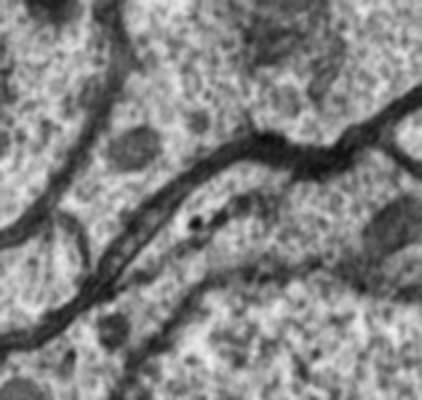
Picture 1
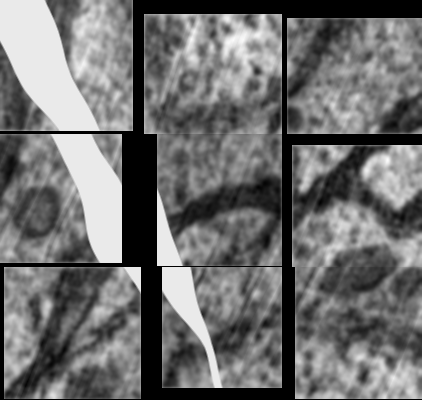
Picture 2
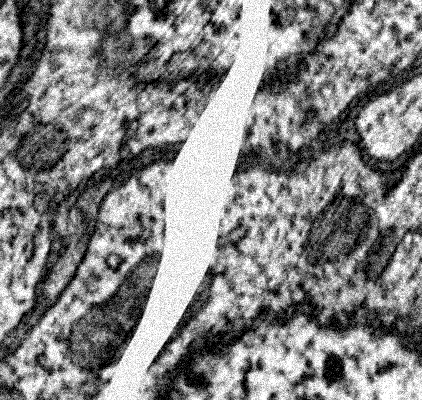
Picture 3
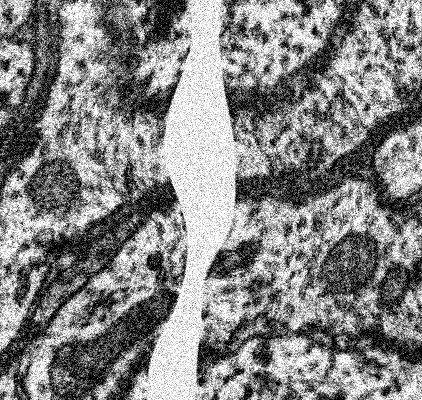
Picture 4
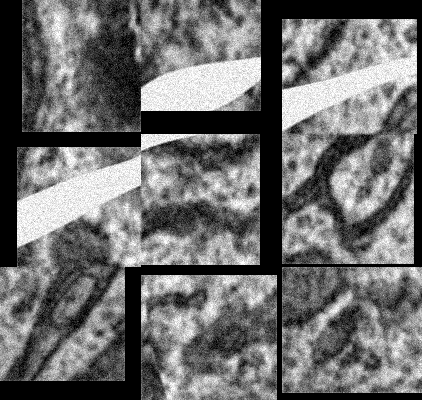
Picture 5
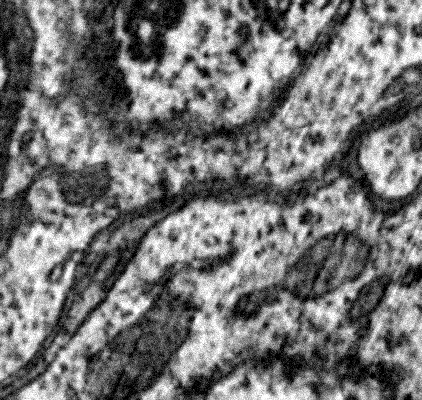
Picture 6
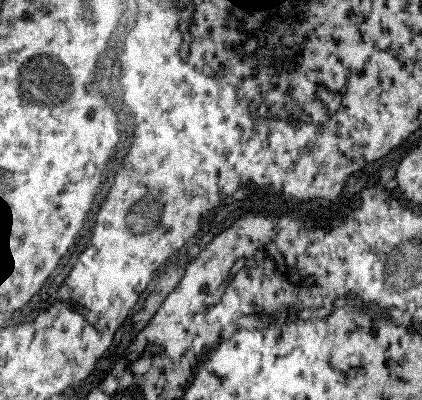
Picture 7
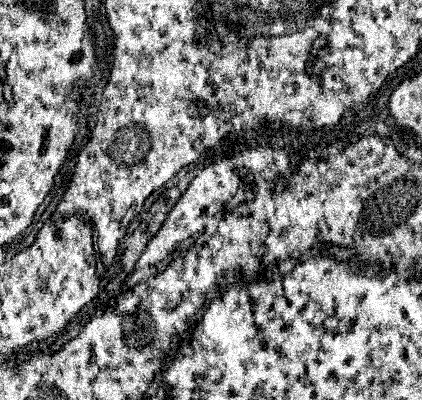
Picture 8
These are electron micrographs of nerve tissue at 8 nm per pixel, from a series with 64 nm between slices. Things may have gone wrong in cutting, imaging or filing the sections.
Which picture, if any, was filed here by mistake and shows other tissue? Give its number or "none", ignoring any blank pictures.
none

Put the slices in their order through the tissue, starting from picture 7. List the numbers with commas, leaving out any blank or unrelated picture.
7, 1, 8, 2, 4, 3, 6, 5

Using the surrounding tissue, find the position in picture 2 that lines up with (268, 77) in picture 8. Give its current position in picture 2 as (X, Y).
(247, 134)

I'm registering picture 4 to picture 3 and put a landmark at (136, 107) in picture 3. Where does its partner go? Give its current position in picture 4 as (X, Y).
(121, 143)

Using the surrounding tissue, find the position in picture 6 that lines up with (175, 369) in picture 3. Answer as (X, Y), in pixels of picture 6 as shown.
(165, 392)

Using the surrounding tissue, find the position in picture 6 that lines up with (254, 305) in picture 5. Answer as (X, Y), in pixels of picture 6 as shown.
(277, 270)

